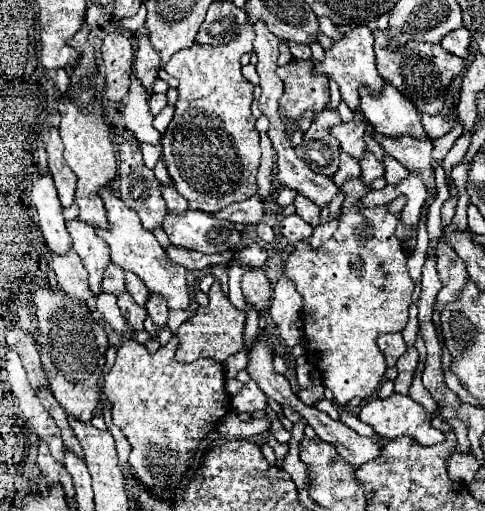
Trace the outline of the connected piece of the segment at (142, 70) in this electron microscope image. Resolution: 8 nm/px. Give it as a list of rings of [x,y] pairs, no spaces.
[[[140,37],[134,57],[134,75],[140,79],[144,89],[148,89],[148,93],[152,91],[152,83],[158,77],[160,69],[158,65],[160,65],[160,55],[152,49],[148,37]]]

